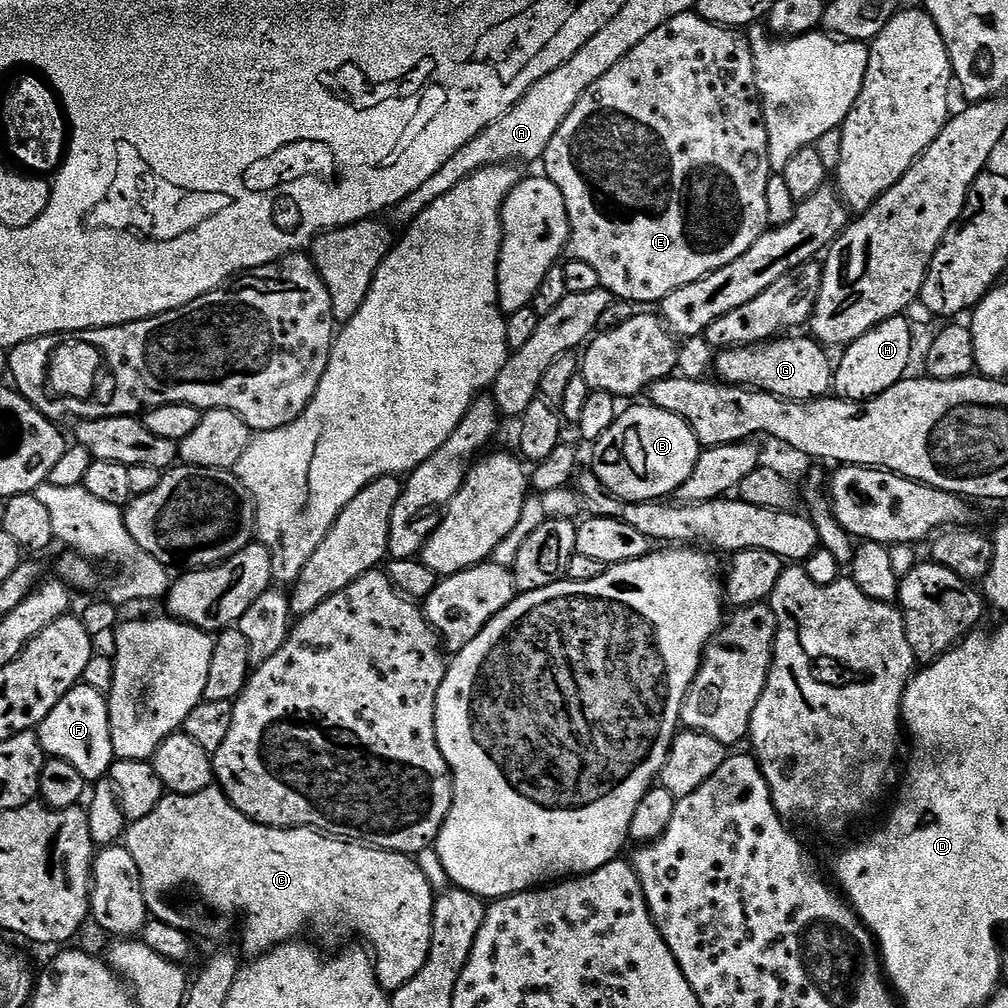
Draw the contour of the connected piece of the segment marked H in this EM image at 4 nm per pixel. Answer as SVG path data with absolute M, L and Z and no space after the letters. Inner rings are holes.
M907 315L886 318L874 326L862 338L847 345L834 364L834 392L841 400L872 400L878 394L890 390L898 381L909 375L908 367L912 364L912 332L914 325Z

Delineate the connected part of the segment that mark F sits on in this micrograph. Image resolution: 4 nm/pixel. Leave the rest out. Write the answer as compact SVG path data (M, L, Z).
M83 682L67 692L46 714L46 718L38 729L40 744L45 753L53 760L70 762L82 774L85 782L100 782L109 775L116 760L116 751L112 745L112 731L110 730L110 714L105 693L86 686Z

